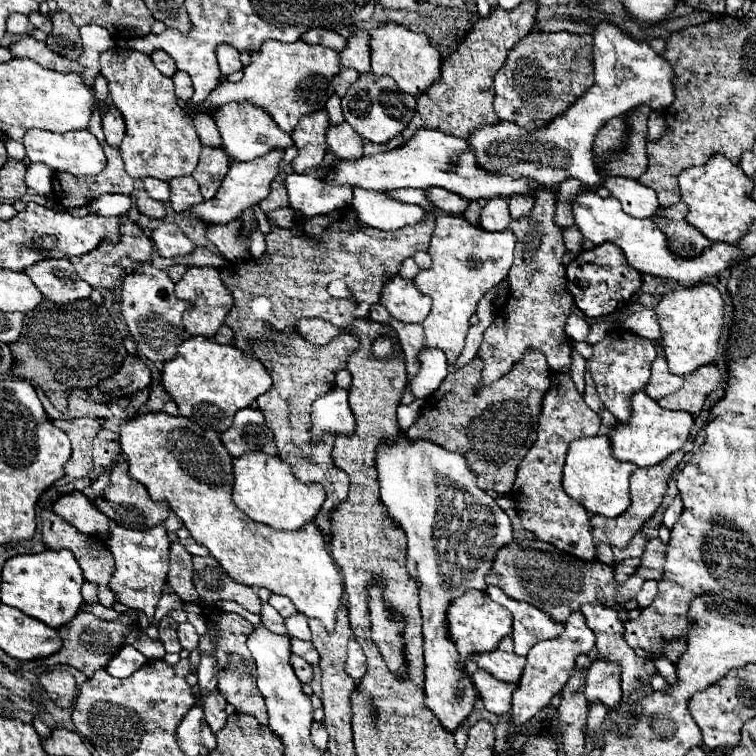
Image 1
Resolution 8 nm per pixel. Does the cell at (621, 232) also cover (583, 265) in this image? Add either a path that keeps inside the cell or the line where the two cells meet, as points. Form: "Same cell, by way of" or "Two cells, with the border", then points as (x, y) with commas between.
Two cells, with the border (596, 246), (606, 242), (619, 246), (626, 255), (626, 260), (630, 263), (630, 266), (642, 275)

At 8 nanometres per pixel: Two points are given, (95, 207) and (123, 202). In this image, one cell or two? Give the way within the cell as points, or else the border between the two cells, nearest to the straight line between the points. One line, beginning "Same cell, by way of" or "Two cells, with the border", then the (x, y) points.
Same cell, by way of (96, 206)

